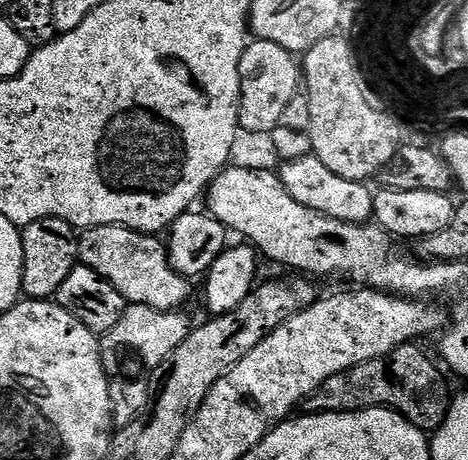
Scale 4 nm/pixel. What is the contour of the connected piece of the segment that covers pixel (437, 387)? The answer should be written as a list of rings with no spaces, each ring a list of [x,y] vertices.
[[[414,342],[405,344],[384,354],[384,358],[372,358],[372,362],[364,362],[360,366],[349,368],[347,372],[328,378],[328,382],[319,386],[305,401],[305,411],[313,414],[315,412],[362,412],[365,408],[387,408],[400,414],[405,420],[421,428],[423,432],[433,433],[434,429],[439,428],[444,422],[446,412],[450,409],[451,397],[446,396],[443,369],[441,367],[438,369],[416,345],[417,343]]]

